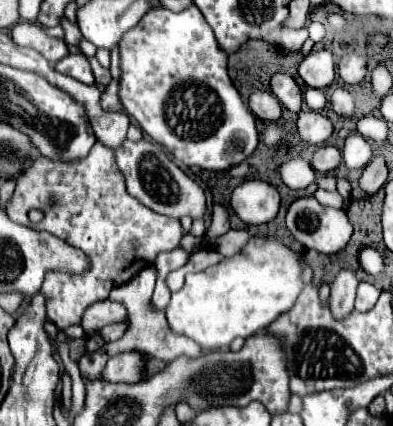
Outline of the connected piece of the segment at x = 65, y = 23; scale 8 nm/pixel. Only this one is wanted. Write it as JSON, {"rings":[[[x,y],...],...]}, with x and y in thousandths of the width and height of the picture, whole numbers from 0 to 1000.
{"rings":[[[155,40],[155,63],[160,63],[160,73],[165,73],[165,101],[201,110],[201,101],[206,101],[206,92],[211,92],[201,63],[196,63],[191,54],[181,54],[170,40]]]}

